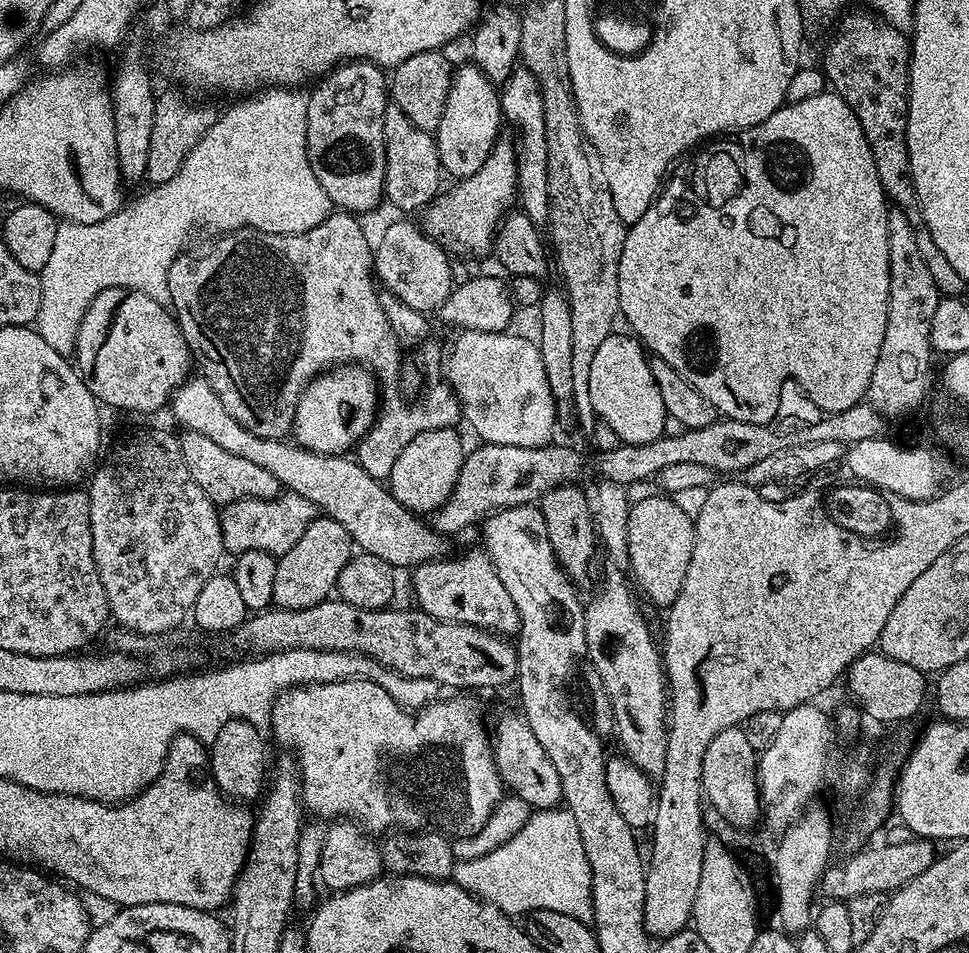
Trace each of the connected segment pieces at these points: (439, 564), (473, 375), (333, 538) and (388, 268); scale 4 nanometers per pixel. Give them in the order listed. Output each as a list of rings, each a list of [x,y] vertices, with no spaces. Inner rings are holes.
[[[476,546],[461,556],[449,555],[443,560],[432,560],[429,564],[418,564],[412,576],[412,588],[416,591],[419,611],[446,622],[473,624],[489,632],[516,634],[520,630],[518,606],[502,584],[496,567],[483,547]]]
[[[460,330],[455,333],[456,335],[456,341],[452,344],[452,349],[449,350],[449,352],[446,352],[446,360],[448,356],[448,373],[446,373],[446,379],[449,384],[451,384],[452,388],[455,389],[457,396],[460,397],[460,406],[462,409],[462,416],[463,419],[466,421],[468,420],[468,424],[470,427],[473,428],[474,431],[477,432],[478,435],[481,437],[479,438],[483,443],[486,444],[501,444],[502,446],[522,446],[522,447],[542,447],[549,443],[553,439],[552,431],[556,428],[556,423],[558,423],[558,417],[556,415],[556,399],[554,398],[554,394],[552,393],[552,390],[550,388],[550,382],[546,380],[546,366],[542,366],[542,354],[540,353],[540,345],[537,343],[535,339],[527,340],[524,336],[515,336],[514,333],[512,333],[512,330],[508,331],[502,331],[502,332],[479,332],[478,330]]]
[[[323,514],[306,526],[302,538],[286,550],[276,561],[277,573],[274,574],[272,604],[278,608],[302,610],[333,595],[339,574],[354,555],[354,545],[346,526],[331,520]]]
[[[400,218],[396,220],[380,236],[380,245],[377,243],[374,248],[374,272],[379,283],[387,291],[392,292],[406,306],[425,314],[435,313],[446,302],[446,298],[451,294],[453,285],[451,282],[450,266],[451,259],[449,253],[445,252],[439,240],[431,240],[424,233],[423,227],[419,223],[411,224],[411,219]]]

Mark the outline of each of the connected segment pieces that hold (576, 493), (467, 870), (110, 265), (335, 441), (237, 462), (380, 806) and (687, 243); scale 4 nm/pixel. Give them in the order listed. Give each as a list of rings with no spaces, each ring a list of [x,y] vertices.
[[[575,483],[563,484],[550,490],[538,501],[542,518],[546,518],[546,530],[550,534],[550,546],[556,560],[568,573],[569,580],[577,586],[583,586],[592,576],[592,563],[598,552],[596,524],[588,505],[589,493],[578,488]]]
[[[564,806],[533,811],[528,821],[505,844],[482,854],[481,857],[469,860],[457,859],[456,867],[452,869],[451,879],[471,892],[473,896],[483,898],[488,903],[505,910],[549,908],[558,910],[562,914],[570,914],[585,922],[593,919],[590,866],[580,841],[578,826],[571,812]]]
[[[269,86],[255,93],[251,98],[239,99],[242,101],[234,105],[233,108],[228,108],[225,112],[221,111],[217,115],[215,122],[210,126],[210,130],[206,130],[206,134],[198,142],[198,146],[194,146],[194,150],[190,150],[190,154],[186,154],[186,162],[182,162],[178,174],[174,174],[174,178],[170,178],[170,182],[162,182],[149,187],[147,189],[149,192],[142,193],[133,204],[125,203],[119,212],[114,213],[113,216],[108,216],[102,222],[75,224],[72,220],[65,220],[58,223],[58,235],[54,237],[52,253],[49,260],[46,261],[46,266],[42,266],[42,270],[38,273],[40,285],[42,286],[42,302],[38,306],[38,314],[34,321],[34,327],[38,335],[52,349],[58,350],[58,354],[71,357],[76,350],[76,330],[86,314],[88,304],[98,293],[107,288],[133,288],[150,298],[154,298],[154,302],[165,306],[171,305],[172,299],[168,289],[170,266],[174,262],[174,258],[178,258],[180,253],[185,251],[186,245],[189,243],[189,241],[187,242],[188,235],[195,228],[209,228],[212,234],[235,232],[237,228],[256,228],[260,232],[298,234],[306,230],[314,230],[314,226],[318,226],[327,216],[332,215],[334,211],[332,199],[328,197],[326,190],[322,190],[321,184],[318,183],[318,177],[315,176],[314,170],[310,166],[308,147],[306,146],[308,96],[300,92],[303,91],[296,86]]]
[[[355,362],[337,364],[315,376],[304,387],[296,407],[294,440],[299,447],[311,452],[327,456],[348,454],[372,429],[377,415],[378,381],[375,375]]]
[[[185,431],[179,437],[182,458],[186,462],[186,470],[190,470],[190,478],[202,486],[202,490],[213,504],[223,506],[236,500],[273,500],[280,495],[282,485],[270,470],[262,470],[262,466],[250,462],[250,458],[238,458],[238,454],[230,454],[230,450],[222,450],[215,442],[210,442],[203,434]]]
[[[353,678],[351,680],[338,680],[325,684],[301,684],[289,686],[276,697],[272,703],[272,723],[270,732],[276,735],[280,744],[296,751],[295,763],[298,765],[298,775],[302,785],[302,804],[305,809],[312,811],[316,818],[355,818],[369,833],[387,833],[389,830],[420,830],[433,820],[435,827],[445,834],[456,838],[465,838],[475,835],[486,826],[491,812],[502,797],[502,781],[500,771],[496,768],[496,759],[492,757],[492,741],[489,729],[484,729],[484,720],[480,717],[480,708],[476,705],[475,695],[452,694],[449,700],[437,698],[430,704],[416,711],[409,711],[399,704],[382,686],[369,680]]]
[[[825,90],[822,94],[818,94],[814,98],[806,98],[806,102],[794,102],[793,104],[785,103],[784,107],[779,108],[774,114],[770,114],[770,118],[766,118],[766,122],[762,122],[758,126],[752,128],[756,131],[756,146],[758,146],[758,162],[766,162],[766,174],[758,176],[762,182],[758,182],[758,200],[754,202],[735,202],[734,210],[738,212],[730,212],[728,220],[726,220],[726,236],[720,232],[720,228],[698,228],[698,224],[684,224],[688,232],[676,234],[676,218],[670,216],[670,210],[666,210],[657,200],[652,201],[652,205],[646,210],[646,214],[642,214],[642,218],[638,218],[638,222],[634,222],[624,233],[624,245],[622,246],[622,258],[618,266],[618,298],[620,299],[620,316],[628,319],[631,331],[637,340],[644,345],[645,349],[652,356],[662,358],[666,362],[670,362],[670,366],[674,366],[678,370],[678,374],[682,374],[682,378],[686,378],[686,382],[690,382],[705,396],[707,400],[713,404],[717,413],[721,417],[730,420],[741,420],[742,422],[754,422],[755,424],[764,424],[768,420],[781,415],[780,395],[784,392],[784,383],[793,376],[806,391],[812,395],[812,400],[821,409],[821,413],[827,414],[837,412],[838,410],[850,410],[850,406],[861,403],[867,397],[868,387],[870,386],[870,374],[874,374],[874,362],[878,362],[878,350],[882,350],[882,338],[886,334],[886,314],[888,313],[888,295],[890,294],[890,238],[888,237],[888,210],[889,201],[884,195],[884,187],[878,178],[878,166],[874,166],[874,154],[870,154],[870,142],[866,142],[866,134],[862,134],[862,126],[858,122],[858,118],[854,118],[854,110],[850,110],[850,106],[846,106],[846,102],[835,92]]]

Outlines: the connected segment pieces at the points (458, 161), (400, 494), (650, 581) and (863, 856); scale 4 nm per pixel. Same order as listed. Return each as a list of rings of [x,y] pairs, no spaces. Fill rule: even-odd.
[[[471,62],[455,69],[450,94],[446,98],[446,110],[442,110],[442,122],[436,131],[436,149],[441,169],[452,178],[463,178],[474,174],[492,152],[497,140],[501,139],[500,92],[490,82],[486,73]]]
[[[443,428],[418,434],[418,438],[398,454],[386,484],[399,504],[417,514],[432,514],[447,502],[458,482],[466,455],[466,447],[458,433],[456,428]]]
[[[668,494],[644,496],[633,503],[629,510],[629,562],[630,576],[640,583],[640,588],[656,604],[671,606],[686,582],[686,566],[696,541],[693,517],[678,506]]]
[[[913,838],[906,842],[883,842],[877,848],[865,846],[851,853],[849,860],[844,860],[841,864],[833,863],[821,877],[818,888],[821,893],[824,892],[829,901],[847,902],[858,894],[878,894],[879,892],[891,894],[896,889],[906,886],[926,866],[930,866],[936,860],[938,855],[937,845],[931,840],[923,838]]]

